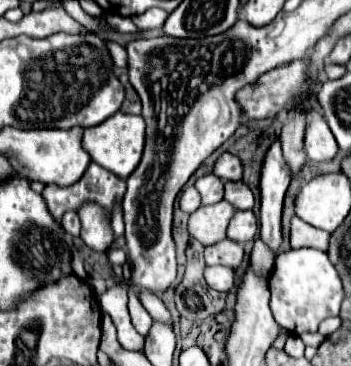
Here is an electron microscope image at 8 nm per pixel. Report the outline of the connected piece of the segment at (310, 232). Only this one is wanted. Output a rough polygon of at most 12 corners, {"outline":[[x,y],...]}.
{"outline":[[291,219],[291,247],[327,251],[327,231]]}

